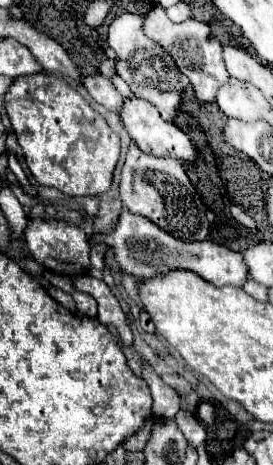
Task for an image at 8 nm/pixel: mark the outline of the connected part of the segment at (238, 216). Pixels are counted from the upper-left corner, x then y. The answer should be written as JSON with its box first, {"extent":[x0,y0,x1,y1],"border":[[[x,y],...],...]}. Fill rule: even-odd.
{"extent":[229,204,256,232],"border":[[[231,204],[229,207],[232,217],[248,230],[256,232],[256,224],[254,220],[245,212],[239,204]]]}

